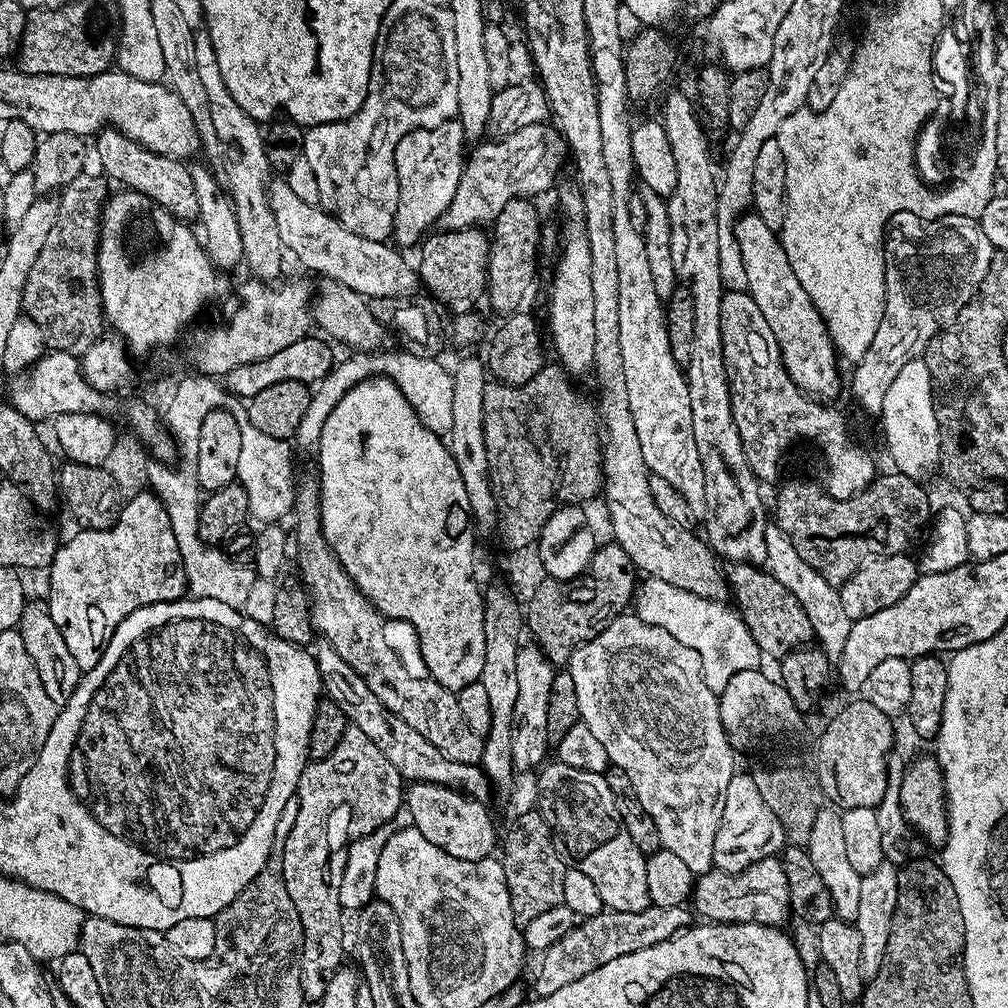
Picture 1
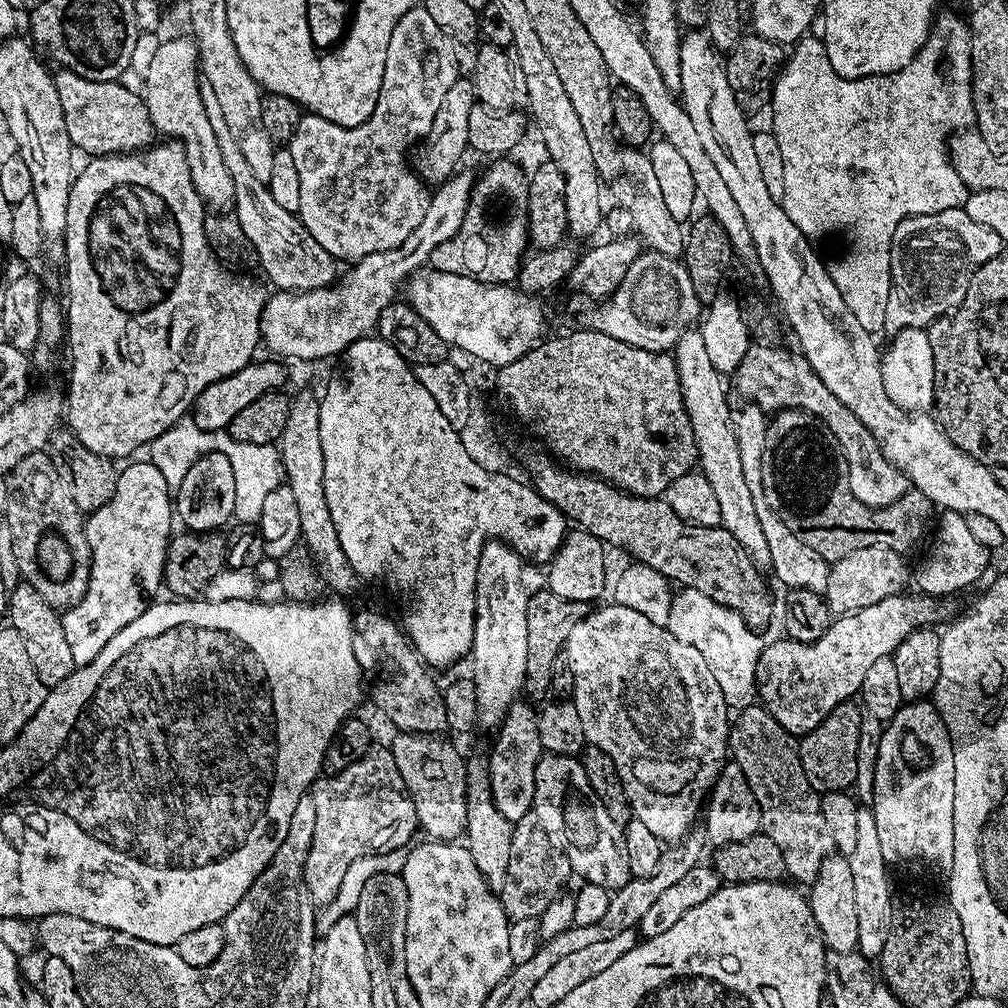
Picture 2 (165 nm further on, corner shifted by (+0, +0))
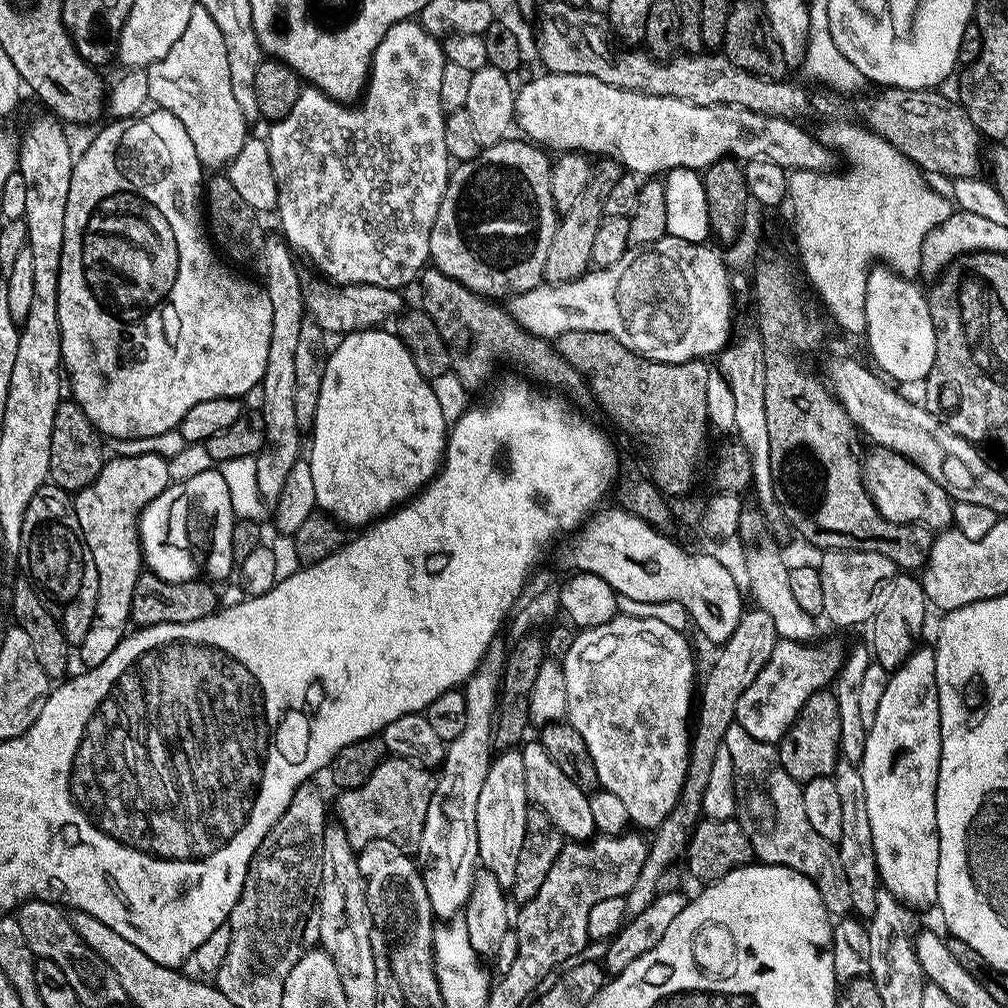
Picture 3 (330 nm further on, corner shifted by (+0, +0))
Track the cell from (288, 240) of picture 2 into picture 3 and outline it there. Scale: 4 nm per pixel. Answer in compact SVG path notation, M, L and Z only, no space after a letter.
M324 280L309 281L304 288L305 311L322 326L326 334L345 335L375 329L391 318L395 319L406 304L399 289L370 286L369 284L333 285Z

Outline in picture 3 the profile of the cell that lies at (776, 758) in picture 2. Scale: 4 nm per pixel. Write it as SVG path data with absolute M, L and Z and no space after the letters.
M736 723L726 730L723 747L730 750L736 779L736 816L746 838L750 838L752 855L761 864L777 864L798 870L822 894L829 917L843 918L852 912L850 887L842 870L837 845L822 838L810 826L806 809L802 806L803 787L786 770L780 761L777 745L758 742Z

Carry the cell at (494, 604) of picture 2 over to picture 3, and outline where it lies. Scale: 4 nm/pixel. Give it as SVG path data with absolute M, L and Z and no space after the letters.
M493 642L463 687L466 719L461 734L447 743L435 793L423 824L418 862L433 915L440 920L457 917L467 904L478 870L477 808L482 785L494 759L496 709L502 690L506 648Z

